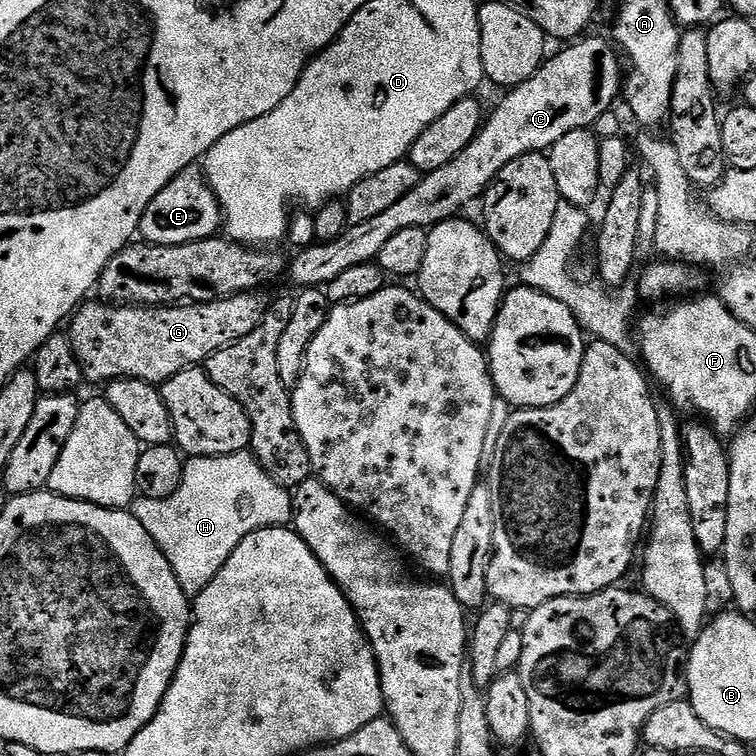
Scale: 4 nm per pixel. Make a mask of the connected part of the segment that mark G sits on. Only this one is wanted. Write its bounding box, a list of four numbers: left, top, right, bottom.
[66,291,269,385]

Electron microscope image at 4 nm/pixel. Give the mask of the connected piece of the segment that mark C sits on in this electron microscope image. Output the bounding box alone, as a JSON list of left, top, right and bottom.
[286,34,622,290]

